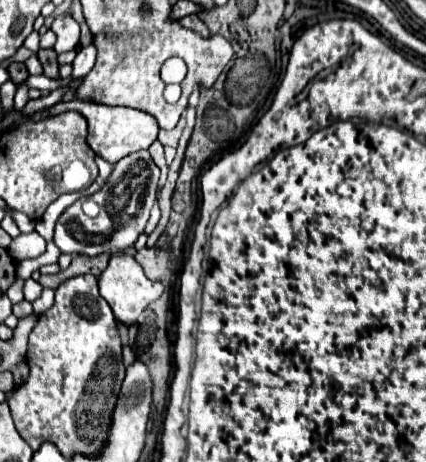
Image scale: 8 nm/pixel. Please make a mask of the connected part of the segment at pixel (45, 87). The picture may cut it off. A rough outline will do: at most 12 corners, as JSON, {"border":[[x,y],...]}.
{"border":[[46,75],[28,77],[26,85],[40,91],[54,91],[62,87],[62,79]]}

